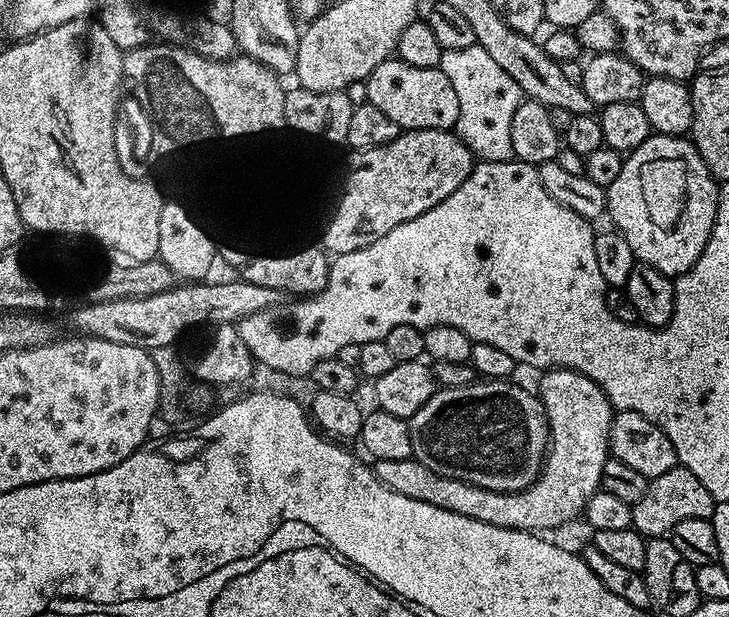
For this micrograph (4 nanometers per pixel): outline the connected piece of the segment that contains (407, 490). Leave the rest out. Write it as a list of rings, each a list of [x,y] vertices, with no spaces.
[[[549,368],[538,387],[540,403],[548,419],[548,451],[536,481],[520,492],[495,492],[456,478],[434,474],[430,466],[417,460],[397,458],[375,461],[374,471],[382,486],[390,486],[394,494],[414,498],[414,502],[430,502],[442,510],[486,522],[490,526],[519,528],[521,532],[547,533],[547,528],[560,528],[583,513],[586,502],[601,491],[602,470],[610,458],[608,435],[614,415],[612,403],[590,378],[569,368]]]

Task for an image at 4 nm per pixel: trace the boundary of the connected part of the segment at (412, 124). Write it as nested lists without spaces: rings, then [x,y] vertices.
[[[399,58],[383,60],[367,78],[368,103],[378,106],[401,130],[452,130],[458,122],[458,94],[440,68],[410,66]]]

